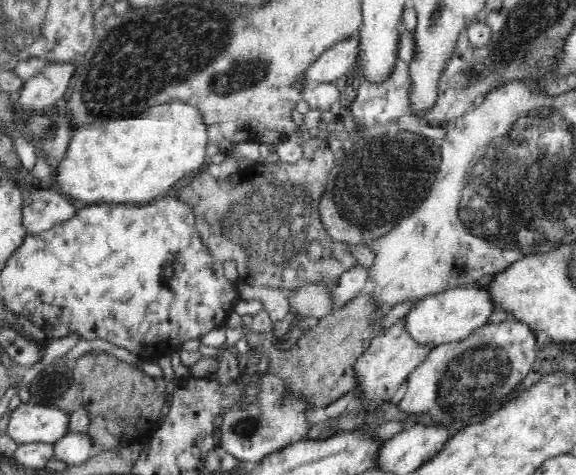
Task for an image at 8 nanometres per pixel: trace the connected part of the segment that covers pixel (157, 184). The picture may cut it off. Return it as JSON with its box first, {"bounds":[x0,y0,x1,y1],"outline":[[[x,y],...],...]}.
{"bounds":[54,100,210,206],"outline":[[[183,100],[151,106],[143,116],[108,120],[95,124],[81,124],[73,131],[65,157],[56,164],[54,173],[57,189],[82,206],[101,203],[134,206],[141,202],[149,204],[171,194],[172,186],[179,180],[195,177],[204,172],[210,163],[207,156],[208,127],[203,113],[197,106]]]}

